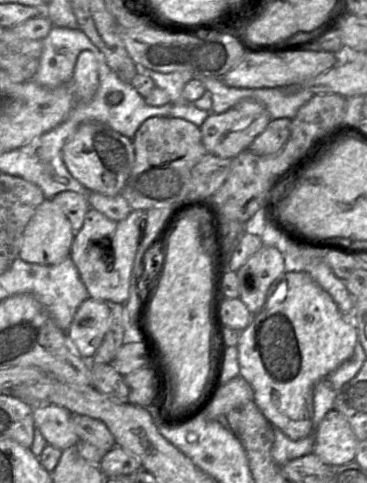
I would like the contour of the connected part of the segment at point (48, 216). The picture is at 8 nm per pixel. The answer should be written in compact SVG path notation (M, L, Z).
M45 199L27 223L18 257L28 263L55 265L70 254L71 223L52 199Z

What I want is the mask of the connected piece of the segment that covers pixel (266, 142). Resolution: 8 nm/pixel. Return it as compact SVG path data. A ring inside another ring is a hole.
M271 119L264 131L249 145L256 155L265 156L279 152L287 142L291 132L291 119Z

